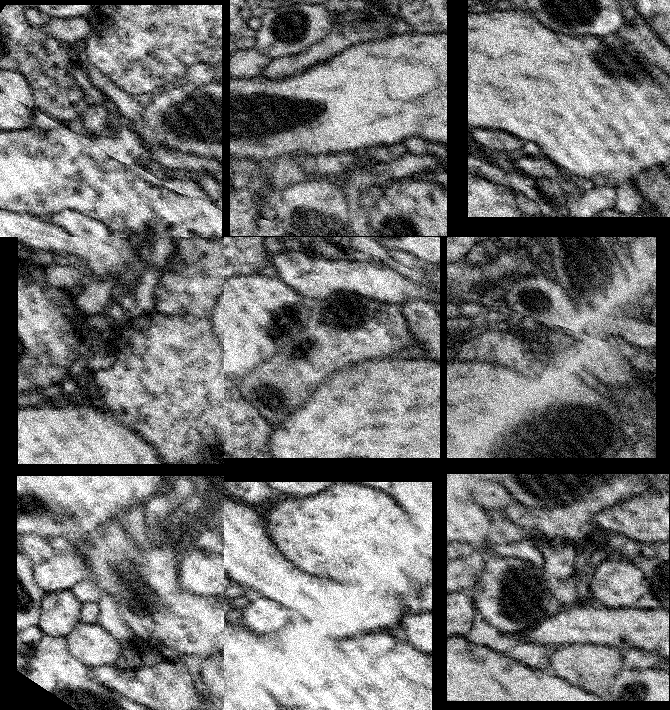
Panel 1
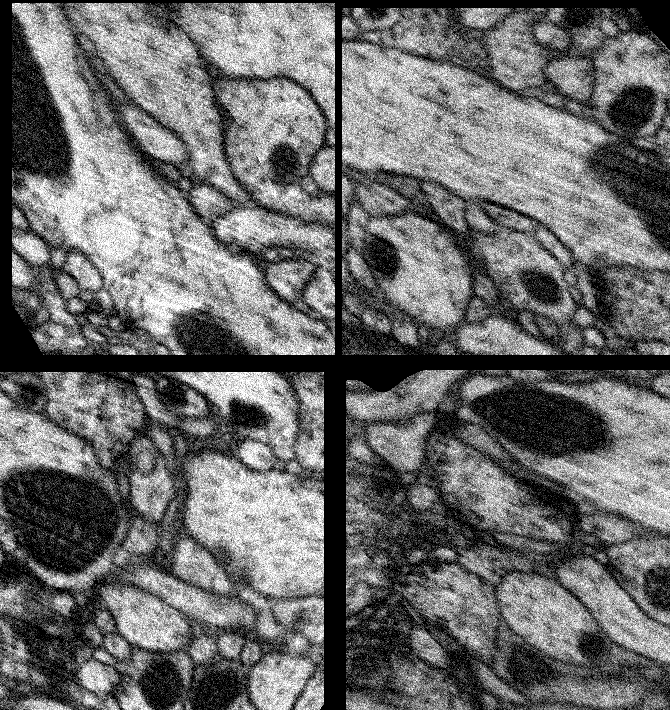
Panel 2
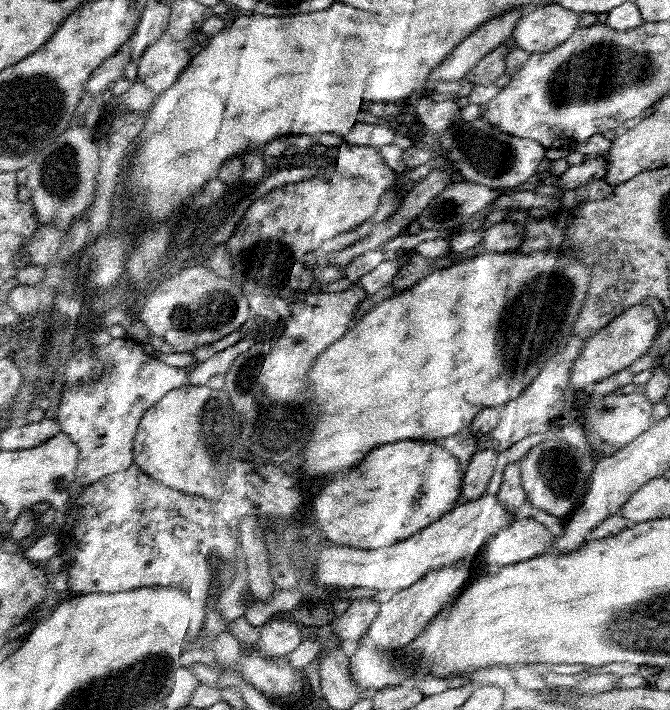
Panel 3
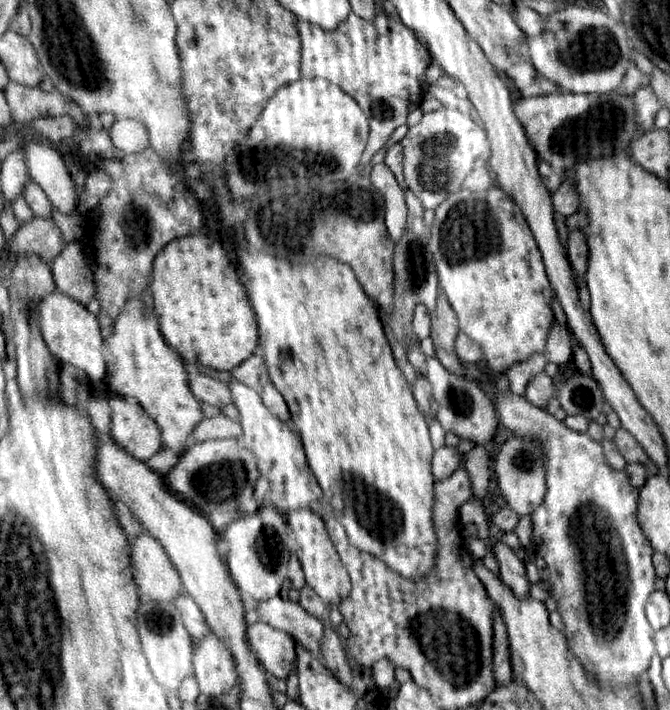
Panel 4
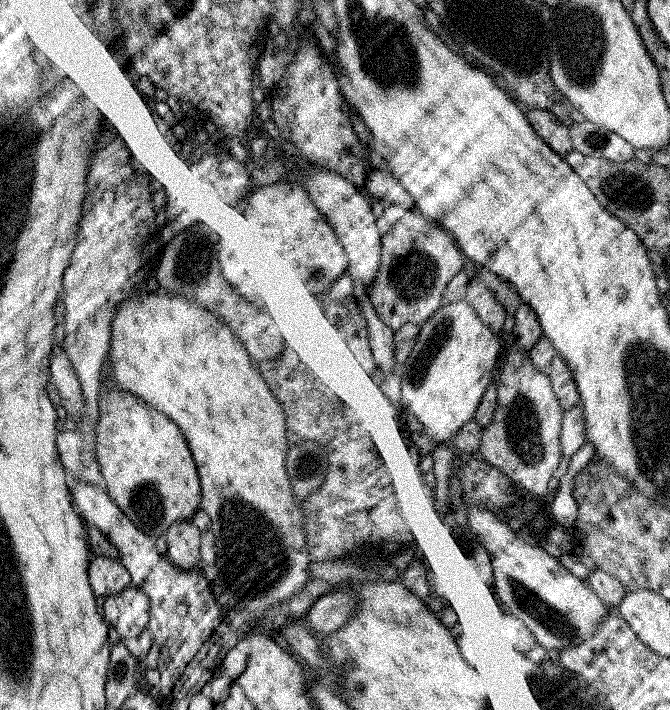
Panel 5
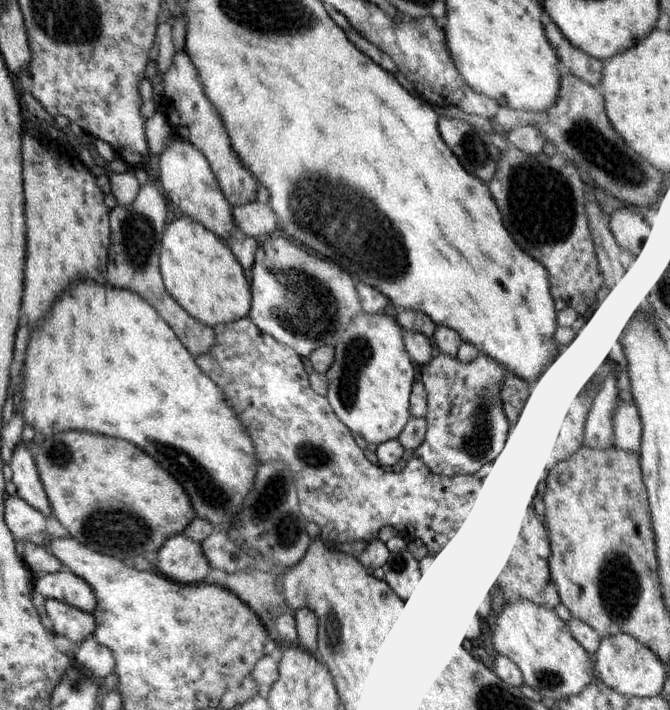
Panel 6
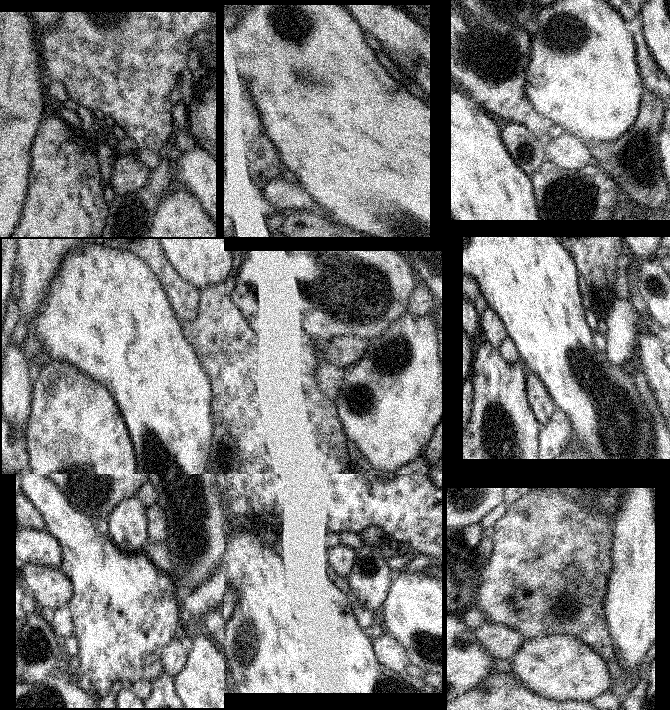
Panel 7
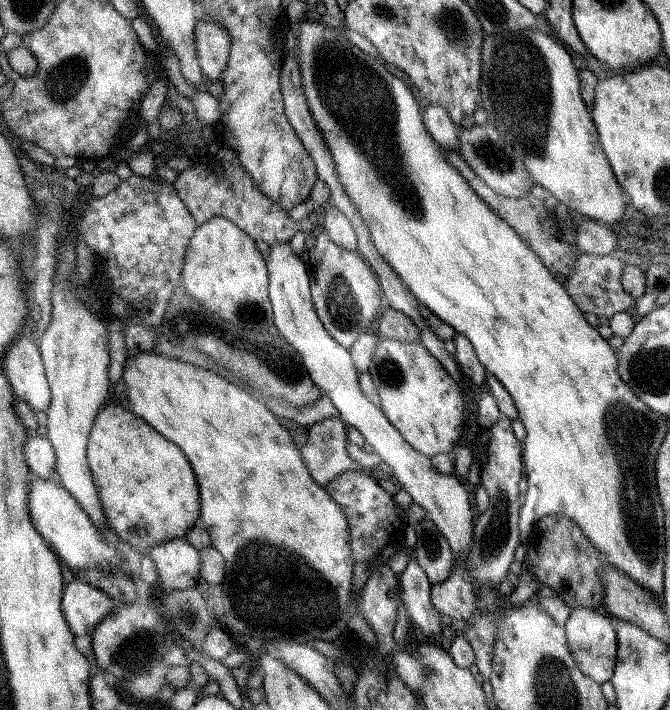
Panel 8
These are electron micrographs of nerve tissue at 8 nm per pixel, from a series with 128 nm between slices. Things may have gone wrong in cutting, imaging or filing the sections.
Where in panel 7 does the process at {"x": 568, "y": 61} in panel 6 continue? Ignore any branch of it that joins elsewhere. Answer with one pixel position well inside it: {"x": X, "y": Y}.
{"x": 659, "y": 85}

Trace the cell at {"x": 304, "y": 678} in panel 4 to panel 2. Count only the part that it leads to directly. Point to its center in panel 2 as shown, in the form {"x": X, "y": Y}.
{"x": 218, "y": 709}

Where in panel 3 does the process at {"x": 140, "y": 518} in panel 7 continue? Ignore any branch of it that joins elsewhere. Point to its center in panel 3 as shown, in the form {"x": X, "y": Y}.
{"x": 484, "y": 464}

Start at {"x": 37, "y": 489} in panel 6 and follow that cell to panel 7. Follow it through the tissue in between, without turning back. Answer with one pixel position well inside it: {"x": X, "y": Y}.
{"x": 17, "y": 393}

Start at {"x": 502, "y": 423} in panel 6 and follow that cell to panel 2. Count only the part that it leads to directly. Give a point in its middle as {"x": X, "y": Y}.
{"x": 529, "y": 276}

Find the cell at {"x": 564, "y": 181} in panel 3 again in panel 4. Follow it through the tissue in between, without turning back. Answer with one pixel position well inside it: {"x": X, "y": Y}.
{"x": 512, "y": 568}

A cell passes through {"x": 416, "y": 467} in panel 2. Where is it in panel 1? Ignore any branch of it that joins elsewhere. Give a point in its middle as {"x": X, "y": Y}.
{"x": 81, "y": 223}

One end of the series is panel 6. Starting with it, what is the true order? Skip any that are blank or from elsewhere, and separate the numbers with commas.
6, 7, 5, 2, 8, 1, 3, 4

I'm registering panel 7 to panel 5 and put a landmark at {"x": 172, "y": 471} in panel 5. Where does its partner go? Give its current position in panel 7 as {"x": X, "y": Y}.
{"x": 108, "y": 447}

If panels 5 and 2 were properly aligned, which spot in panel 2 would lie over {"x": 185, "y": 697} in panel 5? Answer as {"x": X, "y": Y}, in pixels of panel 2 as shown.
{"x": 79, "y": 682}

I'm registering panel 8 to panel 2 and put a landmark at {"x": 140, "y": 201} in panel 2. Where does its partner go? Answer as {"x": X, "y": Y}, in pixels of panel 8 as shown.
{"x": 3, "y": 432}

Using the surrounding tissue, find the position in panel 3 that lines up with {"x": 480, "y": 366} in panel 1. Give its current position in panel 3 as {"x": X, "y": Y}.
{"x": 416, "y": 295}

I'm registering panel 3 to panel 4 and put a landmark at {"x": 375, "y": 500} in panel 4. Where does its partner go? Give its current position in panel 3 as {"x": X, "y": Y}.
{"x": 540, "y": 297}

